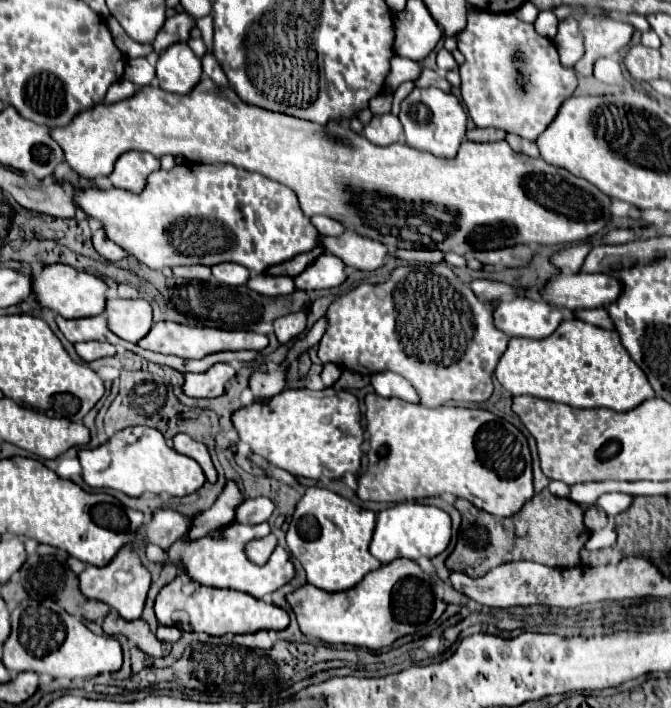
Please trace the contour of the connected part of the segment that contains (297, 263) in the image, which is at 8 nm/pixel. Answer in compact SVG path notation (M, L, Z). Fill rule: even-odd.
M318 245L314 251L310 251L310 253L306 253L306 255L296 255L294 259L290 259L290 261L284 261L284 263L280 263L280 265L276 265L276 267L270 267L266 273L268 275L288 275L288 277L296 277L296 275L300 275L306 267L308 267L308 263L312 263L314 259L316 259L316 255L320 255L324 249L322 249L322 245Z

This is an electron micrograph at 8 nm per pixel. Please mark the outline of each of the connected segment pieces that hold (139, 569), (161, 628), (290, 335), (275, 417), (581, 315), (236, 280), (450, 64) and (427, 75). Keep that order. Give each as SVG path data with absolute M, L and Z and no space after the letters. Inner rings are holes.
M136 541L124 545L106 567L84 565L84 571L78 575L78 587L80 587L84 597L100 599L100 601L108 603L112 609L116 609L120 613L120 617L124 617L128 621L140 619L142 609L144 609L144 601L146 601L146 593L148 593L150 586L151 574L140 563ZM92 569L94 569L94 577L92 577Z
M158 625L156 629L156 637L160 637L160 641L168 641L168 643L174 643L180 639L180 629L176 627L166 627L166 625Z
M304 311L290 313L290 315L274 321L274 331L276 331L276 337L282 345L296 339L304 329L306 329L306 313Z
M328 387L322 391L310 391L310 389L284 389L280 395L274 395L268 403L250 403L246 407L240 407L232 415L232 423L240 435L242 443L250 445L252 455L260 455L274 467L280 467L292 475L298 477L328 477L328 479L340 479L344 473L356 473L362 459L362 441L364 441L364 429L360 423L360 407L358 399L340 387Z
M582 309L582 311L576 311L576 317L582 321L588 321L592 325L604 327L604 329L614 329L614 323L606 309Z
M218 263L212 267L212 275L216 277L216 281L232 287L244 285L248 281L248 269L238 263Z
M440 49L440 51L438 51L438 67L440 67L442 71L452 71L452 69L458 67L458 63L454 61L452 53L446 53L444 49Z
M422 67L422 73L420 73L420 77L414 81L414 85L416 85L416 87L438 87L438 89L442 89L442 91L450 91L450 83L448 83L444 77L440 77L436 71L430 71L430 69L426 69L426 67Z

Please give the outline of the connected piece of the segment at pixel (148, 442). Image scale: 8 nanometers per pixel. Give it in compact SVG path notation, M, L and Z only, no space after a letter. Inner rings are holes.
M126 427L96 449L80 449L78 459L86 485L96 489L116 489L130 497L140 497L142 493L184 497L198 491L206 481L200 465L168 447L162 433L154 427Z

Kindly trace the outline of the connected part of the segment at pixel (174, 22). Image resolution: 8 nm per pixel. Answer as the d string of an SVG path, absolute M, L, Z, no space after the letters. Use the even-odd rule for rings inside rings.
M178 13L174 17L170 17L164 27L160 29L160 33L154 39L154 51L156 55L160 55L164 49L168 49L172 43L178 41L188 41L190 39L190 31L196 27L196 19L188 13Z

